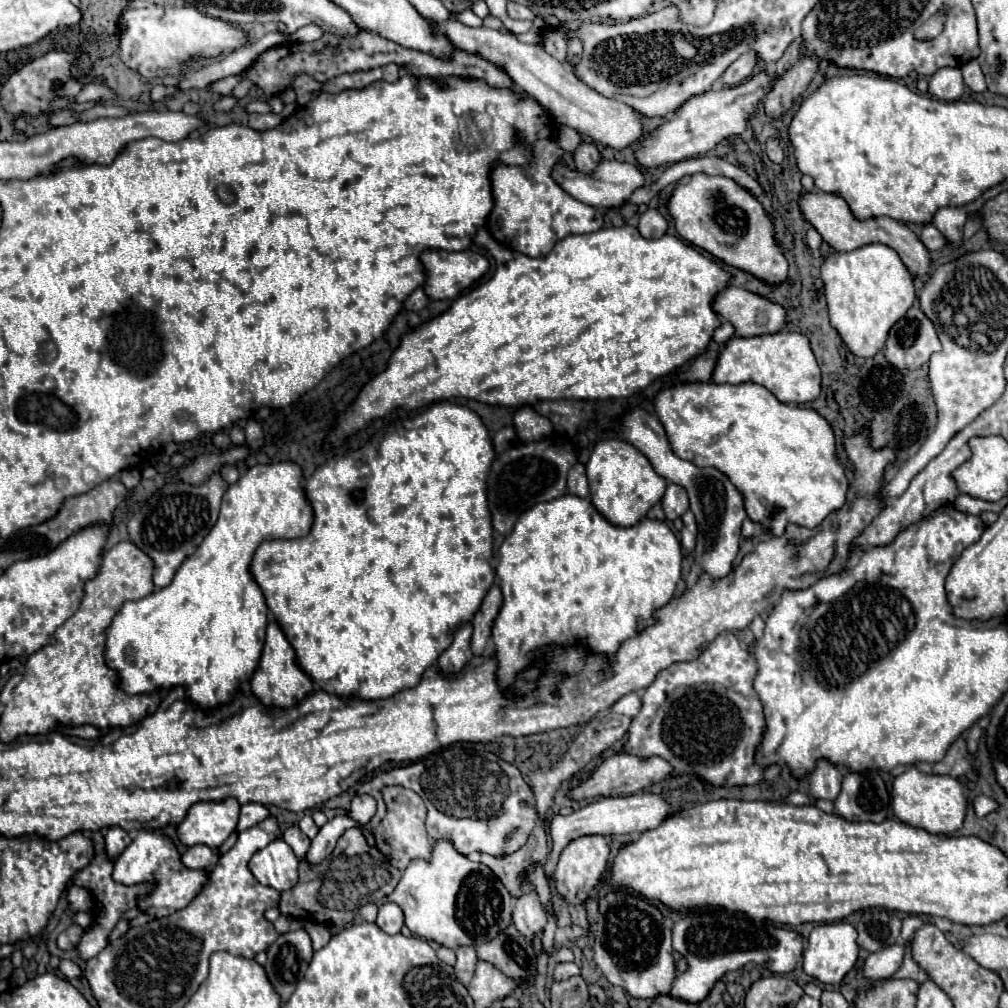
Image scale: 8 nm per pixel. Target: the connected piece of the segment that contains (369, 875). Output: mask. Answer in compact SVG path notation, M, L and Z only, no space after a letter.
M359 828L347 830L329 860L321 862L317 868L309 868L305 860L299 864L299 882L289 892L281 894L279 910L281 914L291 914L293 918L303 920L303 910L307 908L307 914L315 922L327 922L327 924L345 924L349 922L355 912L359 910L357 904L363 906L365 896L369 896L371 902L375 902L381 896L387 896L399 882L401 872L395 870L383 854L375 846L369 846L363 832Z

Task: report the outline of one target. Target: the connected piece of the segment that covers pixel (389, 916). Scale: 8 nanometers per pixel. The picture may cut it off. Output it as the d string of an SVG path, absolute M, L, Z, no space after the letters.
M381 904L377 912L375 924L385 932L385 934L397 934L403 926L403 912L397 904Z

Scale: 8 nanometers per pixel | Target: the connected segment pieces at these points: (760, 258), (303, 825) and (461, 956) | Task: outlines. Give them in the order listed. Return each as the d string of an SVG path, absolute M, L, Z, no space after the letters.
M693 174L689 182L673 190L669 212L675 218L677 232L687 242L707 250L727 266L739 268L769 286L779 286L787 280L787 258L777 246L769 214L755 196L733 180L725 176Z
M303 816L301 818L301 822L299 822L299 828L303 830L303 834L305 836L309 836L311 840L317 836L317 832L319 832L319 828L315 826L315 822L313 822L313 818L311 816Z
M461 946L461 948L455 950L455 954L457 954L455 974L457 974L457 978L459 978L463 984L469 984L471 978L473 978L473 974L475 974L475 966L477 966L477 962L479 962L477 952L475 952L475 948L471 948L471 946Z

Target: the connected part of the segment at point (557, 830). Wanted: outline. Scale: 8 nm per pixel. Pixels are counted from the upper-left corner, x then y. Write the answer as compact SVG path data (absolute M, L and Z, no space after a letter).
M633 794L633 796L601 798L593 804L587 804L583 808L575 810L571 816L555 814L549 820L549 834L553 838L555 856L559 856L559 852L571 840L575 840L579 836L587 836L587 834L603 834L603 836L633 834L635 836L635 834L641 834L643 830L659 826L659 822L663 822L663 818L667 818L667 814L669 814L669 804L659 794Z

